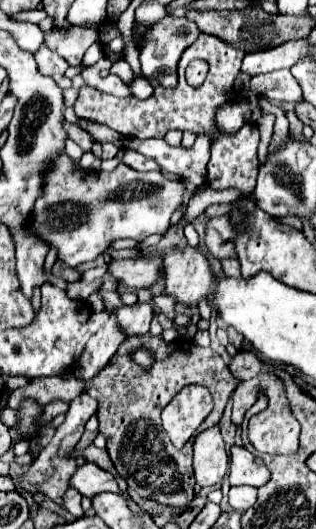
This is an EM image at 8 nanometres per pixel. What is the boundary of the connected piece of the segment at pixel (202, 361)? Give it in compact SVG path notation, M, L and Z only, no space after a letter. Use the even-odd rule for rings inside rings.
M127 336L123 340L123 344L119 346L119 350L115 352L115 356L111 358L111 362L99 372L99 376L87 384L87 392L99 402L97 408L97 418L99 418L99 432L107 438L107 452L117 468L117 472L127 480L129 492L143 498L143 500L153 500L153 502L161 502L165 506L173 506L173 508L185 508L189 506L189 502L193 500L193 486L195 486L195 478L193 478L193 468L191 468L191 444L185 444L181 450L177 450L169 438L167 432L163 432L161 428L161 410L165 408L165 404L189 382L197 382L201 386L205 386L211 396L213 396L213 410L211 414L203 420L203 424L199 426L201 432L207 430L209 426L217 424L221 420L221 414L227 406L227 400L231 396L231 392L235 390L235 380L229 372L229 368L225 366L225 362L221 360L221 356L217 352L213 352L211 348L199 348L189 340L175 340L175 342L165 342L161 336ZM145 348L153 354L153 366L151 368L143 368L139 366L133 358L131 352Z

